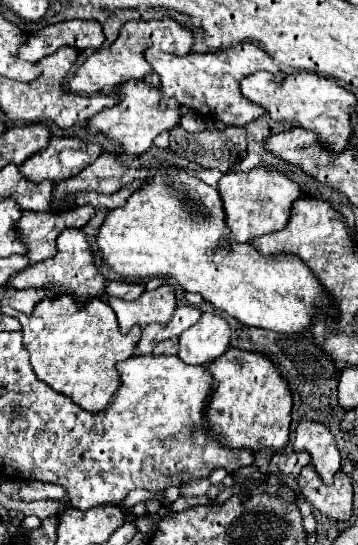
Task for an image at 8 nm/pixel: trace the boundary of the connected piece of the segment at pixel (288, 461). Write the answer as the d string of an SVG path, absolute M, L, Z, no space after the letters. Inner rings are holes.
M281 452L279 454L279 470L285 476L299 476L301 468L311 462L311 456L307 452Z

